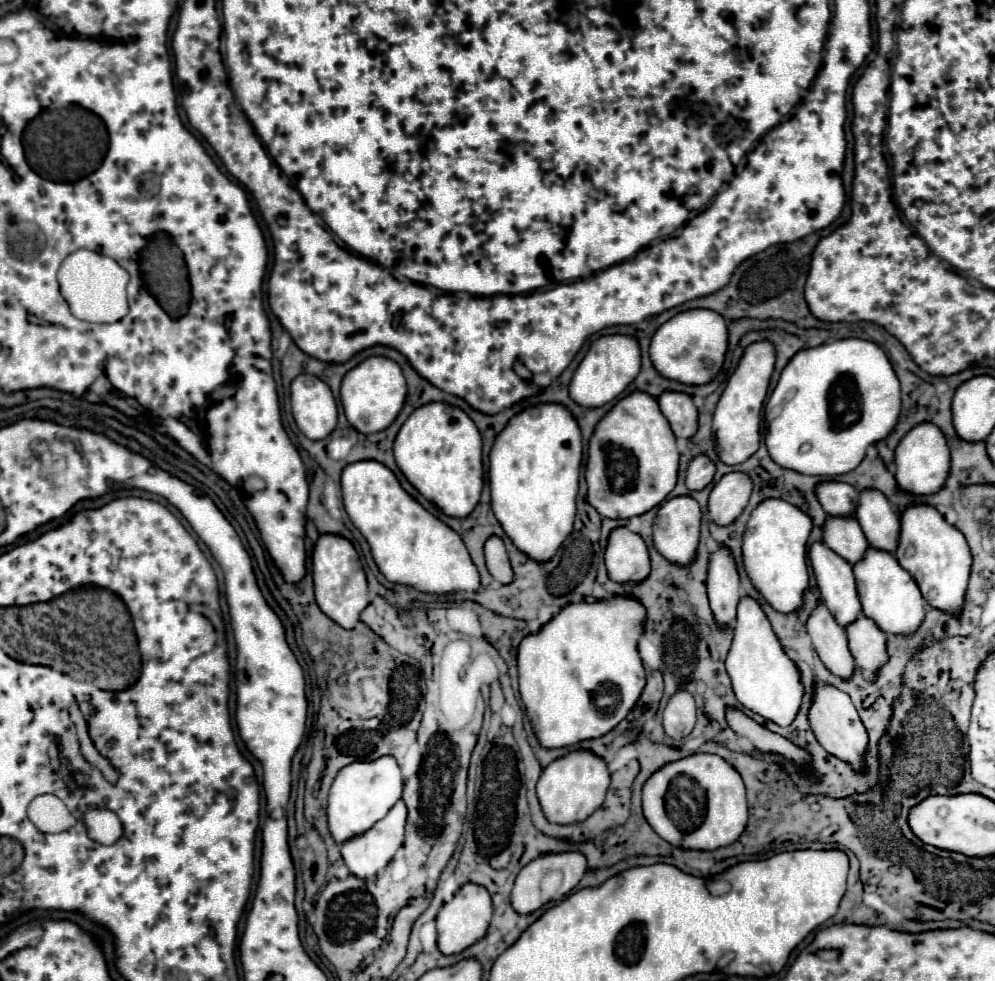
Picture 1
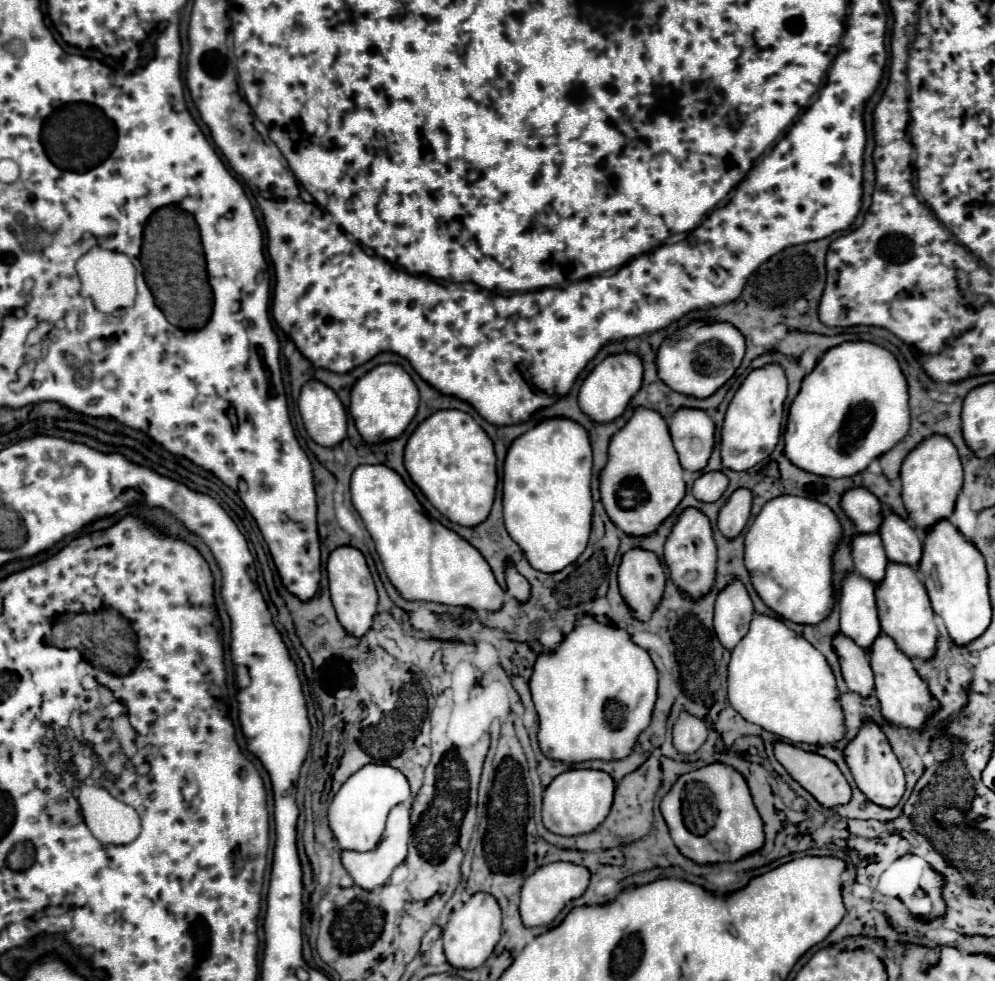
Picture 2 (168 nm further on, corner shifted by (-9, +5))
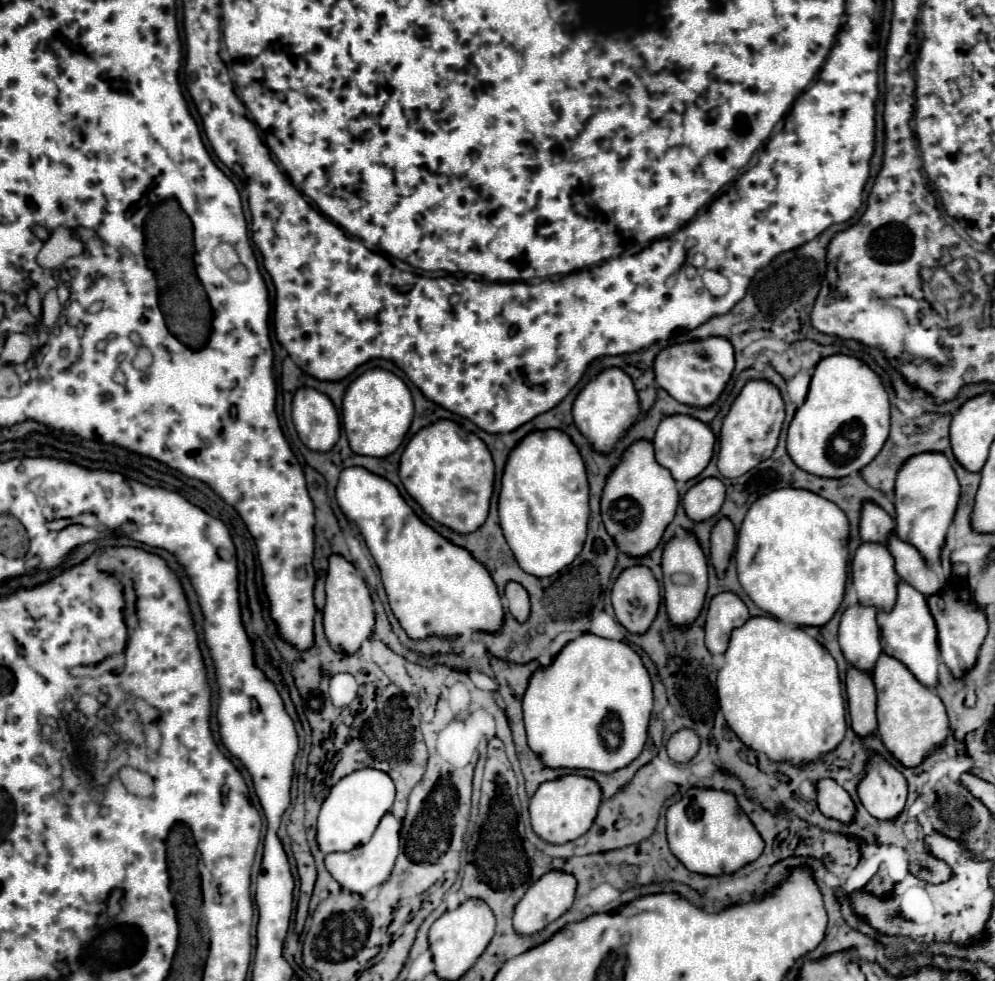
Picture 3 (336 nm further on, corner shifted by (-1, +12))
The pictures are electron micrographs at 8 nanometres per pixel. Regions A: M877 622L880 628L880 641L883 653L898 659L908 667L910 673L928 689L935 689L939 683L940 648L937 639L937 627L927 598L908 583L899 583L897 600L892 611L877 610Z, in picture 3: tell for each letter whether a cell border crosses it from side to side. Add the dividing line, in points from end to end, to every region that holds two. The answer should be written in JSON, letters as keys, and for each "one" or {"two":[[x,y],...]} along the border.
{"A":"one"}

